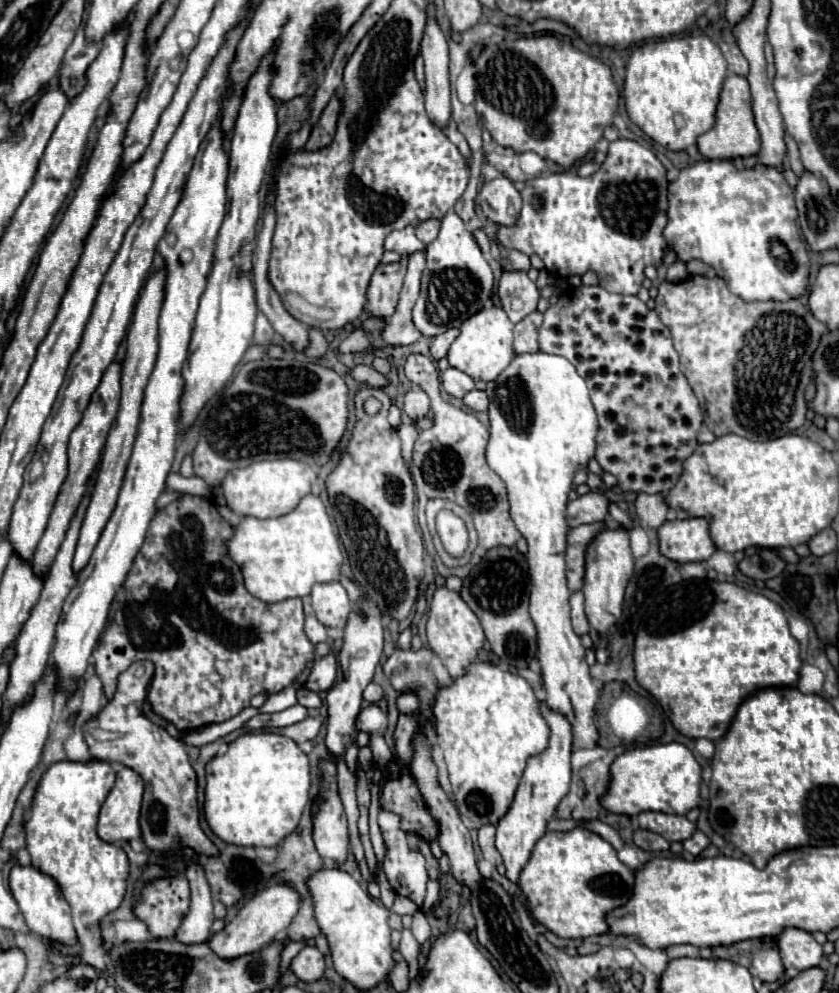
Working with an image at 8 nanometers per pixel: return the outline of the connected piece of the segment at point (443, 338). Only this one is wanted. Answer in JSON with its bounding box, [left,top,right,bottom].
[431,328,459,360]

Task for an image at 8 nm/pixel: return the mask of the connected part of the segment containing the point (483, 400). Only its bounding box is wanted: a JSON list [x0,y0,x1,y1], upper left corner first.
[463,390,489,412]

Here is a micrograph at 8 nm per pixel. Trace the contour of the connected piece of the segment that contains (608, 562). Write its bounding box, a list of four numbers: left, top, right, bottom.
[583,528,635,634]

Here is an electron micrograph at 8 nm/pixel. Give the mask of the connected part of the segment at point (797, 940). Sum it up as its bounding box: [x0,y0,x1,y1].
[777,928,823,972]

